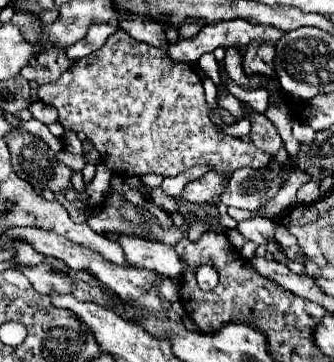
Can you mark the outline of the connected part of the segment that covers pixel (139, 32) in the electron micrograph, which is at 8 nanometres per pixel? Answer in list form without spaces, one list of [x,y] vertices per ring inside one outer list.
[[[123,17],[119,21],[121,29],[125,29],[135,41],[143,41],[147,45],[153,45],[157,49],[167,51],[167,37],[165,29],[157,25],[157,21],[141,21],[141,17]]]

